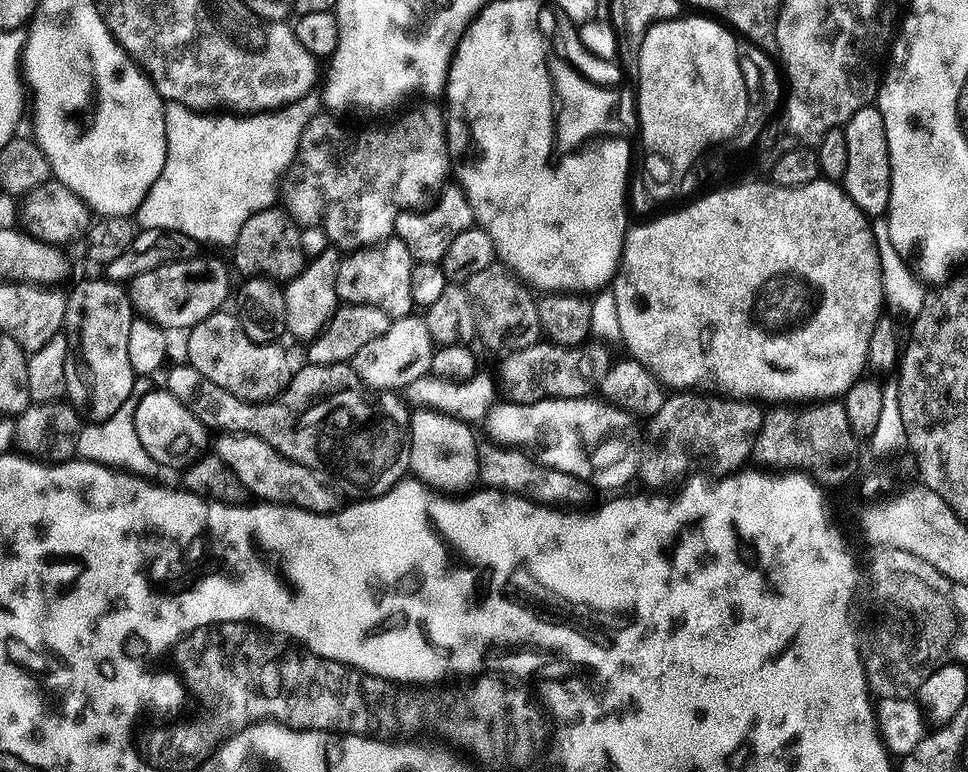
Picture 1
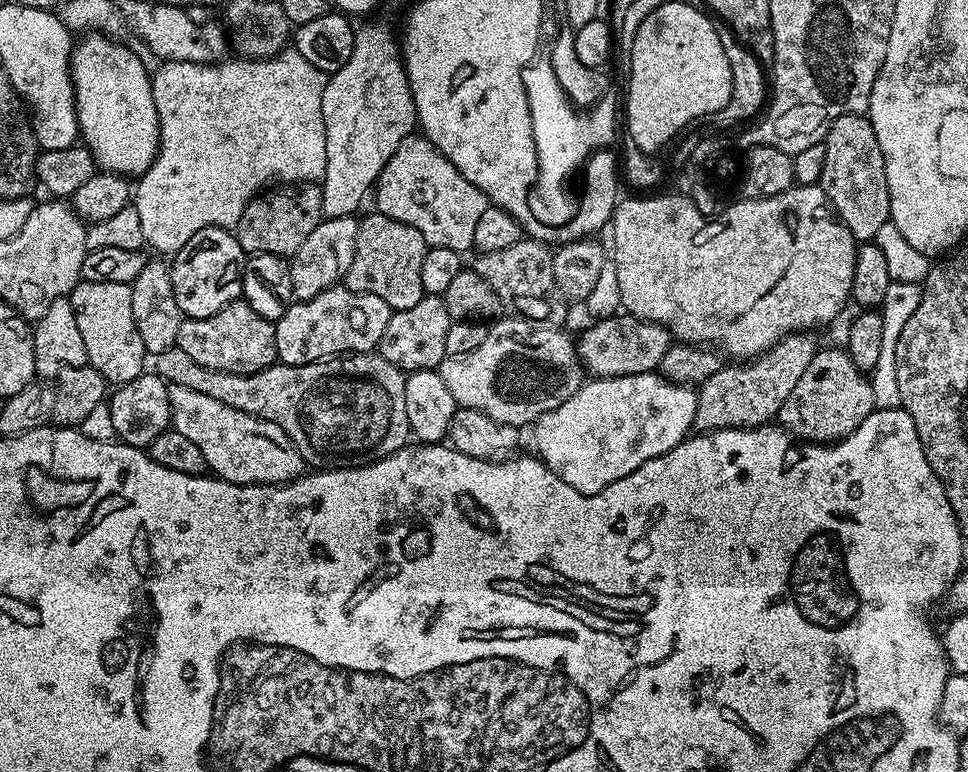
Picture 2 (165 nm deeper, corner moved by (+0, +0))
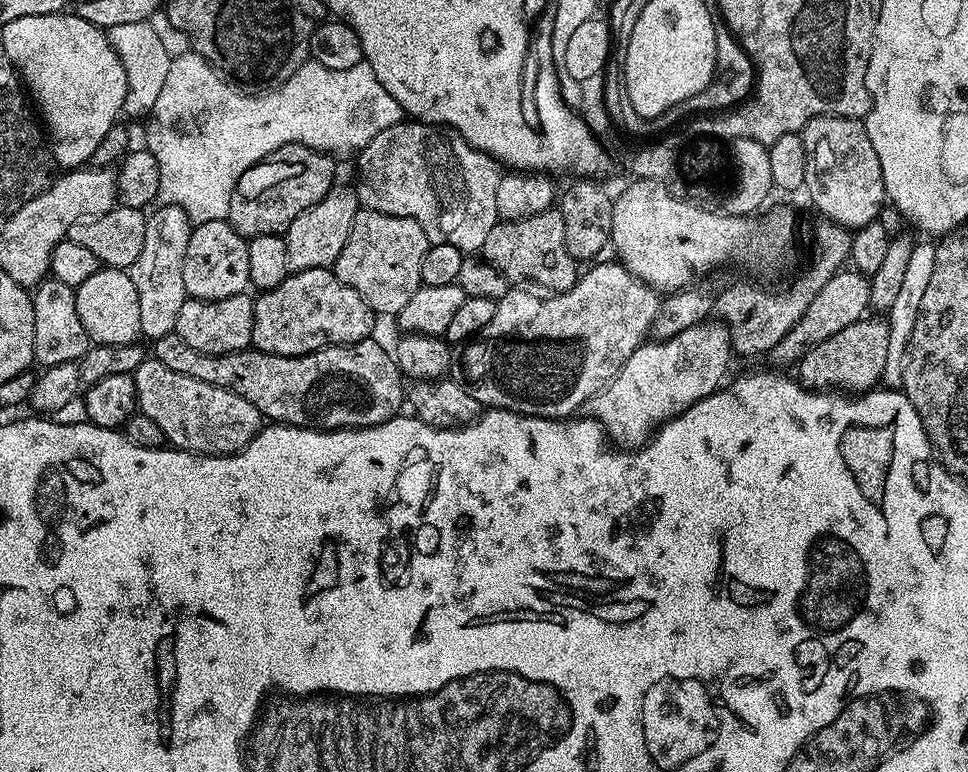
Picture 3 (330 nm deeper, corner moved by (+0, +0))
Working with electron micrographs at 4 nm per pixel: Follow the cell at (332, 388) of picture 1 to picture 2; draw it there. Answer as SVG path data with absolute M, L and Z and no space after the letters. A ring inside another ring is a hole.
M178 347L155 353L154 360L156 375L168 384L186 386L186 390L198 390L198 394L206 394L217 402L232 406L234 410L242 410L246 414L254 414L282 426L290 442L294 442L298 454L302 454L305 465L312 470L362 468L394 454L410 440L406 418L405 373L386 362L386 358L382 358L375 351L345 354L339 358L302 366L277 362L249 376L226 374L222 370L206 370L206 366L198 366L194 358L189 358Z

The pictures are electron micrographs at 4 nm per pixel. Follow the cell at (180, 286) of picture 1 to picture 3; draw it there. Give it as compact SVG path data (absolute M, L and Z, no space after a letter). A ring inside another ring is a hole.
M211 220L195 225L190 234L190 246L186 246L186 262L182 262L182 282L186 282L189 297L194 300L221 300L239 292L248 292L250 285L250 254L248 240L238 235L227 220Z

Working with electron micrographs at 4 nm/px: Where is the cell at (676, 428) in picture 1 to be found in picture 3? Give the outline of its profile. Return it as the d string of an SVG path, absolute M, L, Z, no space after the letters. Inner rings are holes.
M855 270L836 272L830 278L830 282L826 282L826 286L822 286L822 290L818 290L814 302L810 302L809 309L806 310L806 314L802 314L802 318L794 326L794 330L790 330L790 334L786 334L786 338L782 338L782 342L778 342L778 346L772 348L770 359L776 363L773 365L799 365L802 357L810 348L818 346L818 342L826 342L826 338L838 334L838 330L846 330L846 326L863 319L869 309L868 304L869 279L863 273Z

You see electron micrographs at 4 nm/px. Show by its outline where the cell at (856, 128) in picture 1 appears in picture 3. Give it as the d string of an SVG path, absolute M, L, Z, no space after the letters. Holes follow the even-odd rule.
M819 116L807 124L802 135L808 159L804 188L813 206L821 212L819 215L849 230L878 220L886 205L882 162L878 162L878 154L874 154L863 119Z

